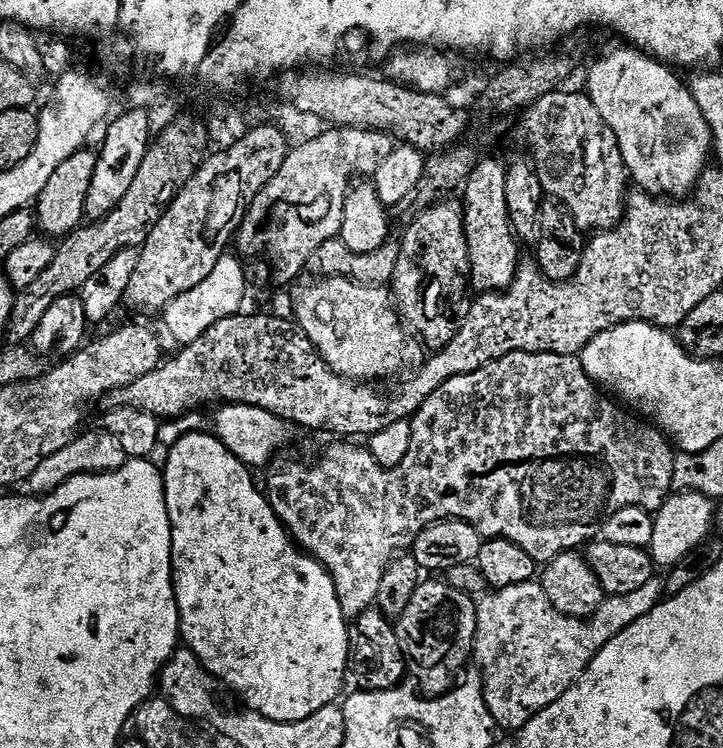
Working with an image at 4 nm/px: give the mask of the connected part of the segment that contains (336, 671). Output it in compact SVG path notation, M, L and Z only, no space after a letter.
M197 431L181 438L167 449L168 461L162 464L166 510L172 527L172 585L178 602L183 643L200 659L202 666L206 666L208 673L215 676L221 685L229 684L248 703L245 705L251 711L278 722L298 722L302 718L310 718L310 714L322 710L322 706L335 704L341 699L340 691L344 688L344 676L346 680L348 672L349 621L342 614L342 606L338 606L338 594L330 574L314 557L296 547L288 529L268 505L267 495L256 489L250 468L228 452L227 446L215 435L204 435L203 431Z

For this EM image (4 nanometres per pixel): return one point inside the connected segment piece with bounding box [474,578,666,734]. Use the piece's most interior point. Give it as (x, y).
(528, 654)

